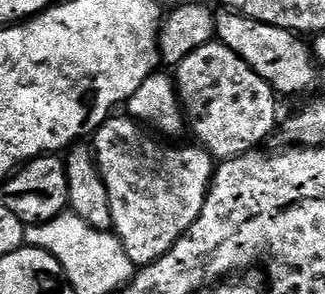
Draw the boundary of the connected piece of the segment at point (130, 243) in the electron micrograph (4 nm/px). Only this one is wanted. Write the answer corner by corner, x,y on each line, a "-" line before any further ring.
110,116
95,130
91,148
103,183
107,183
107,195
111,195
112,232
123,243
127,259
140,267
167,255
195,223
213,181
215,158
193,143
166,143
132,117
117,116

